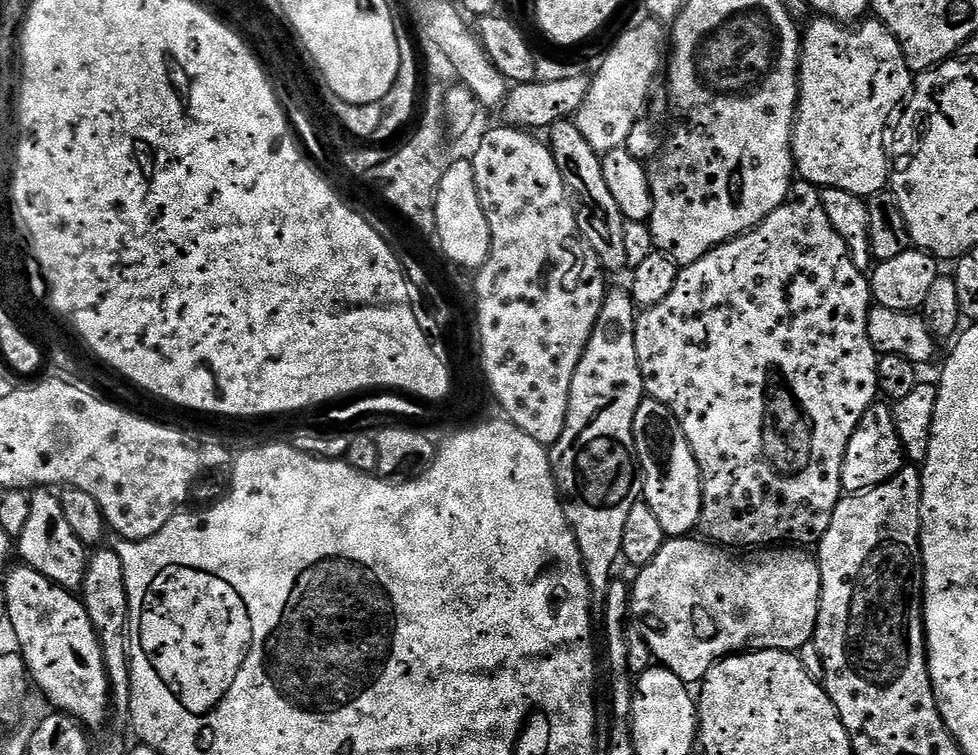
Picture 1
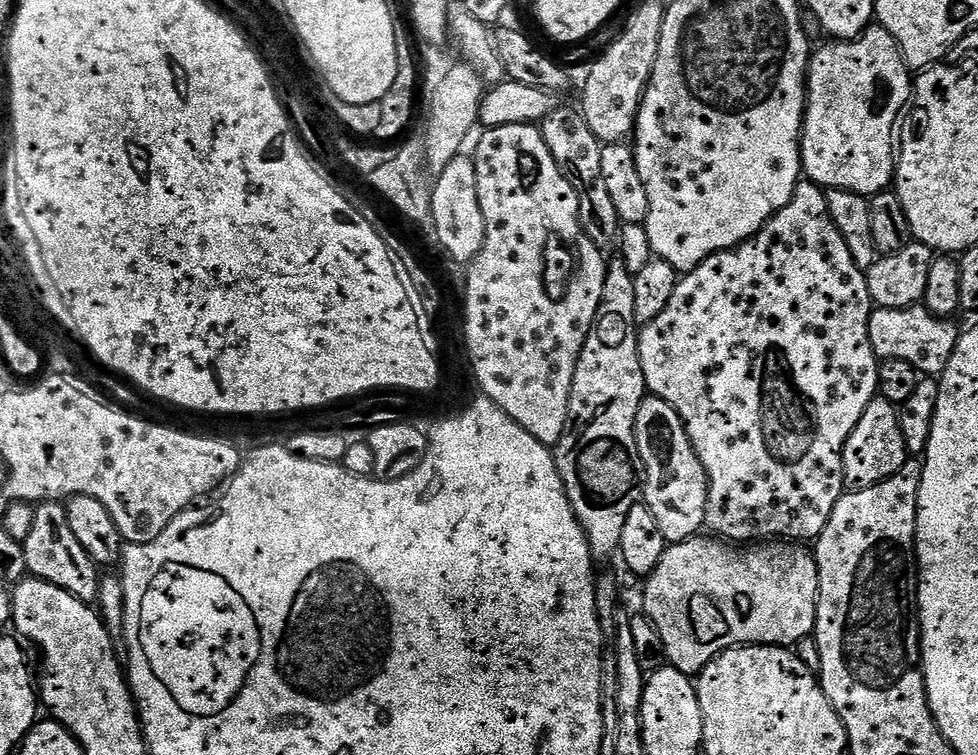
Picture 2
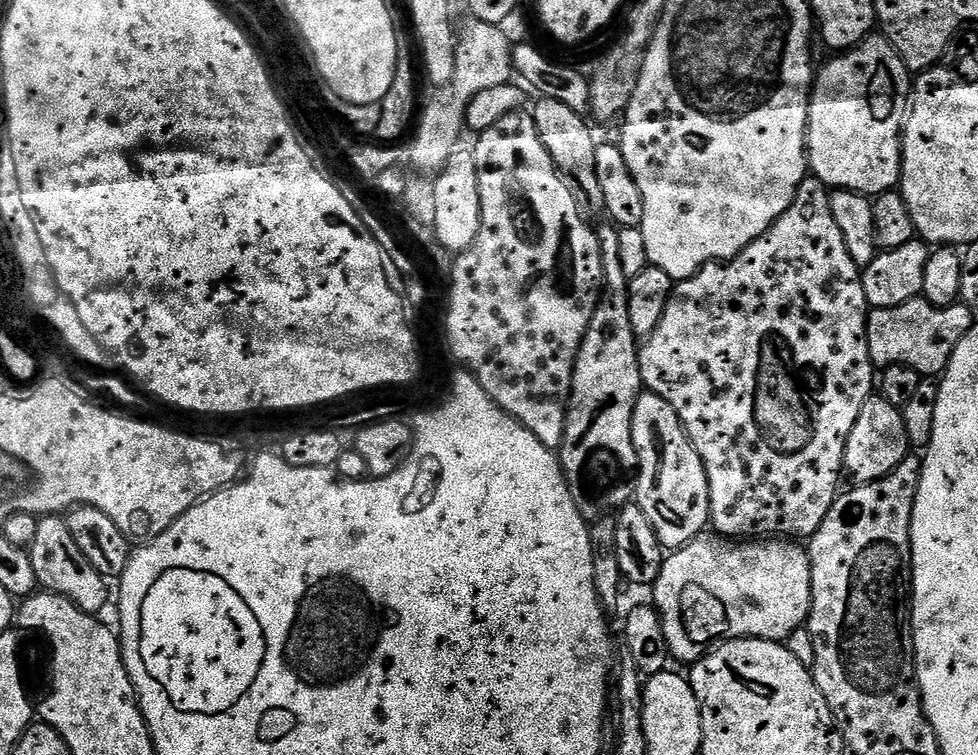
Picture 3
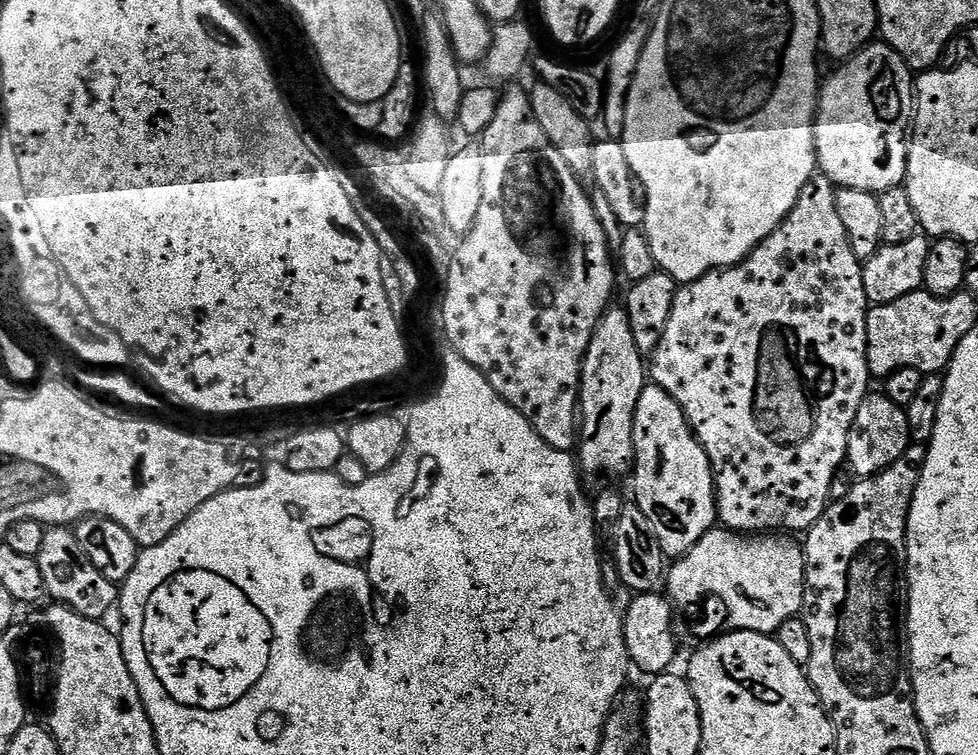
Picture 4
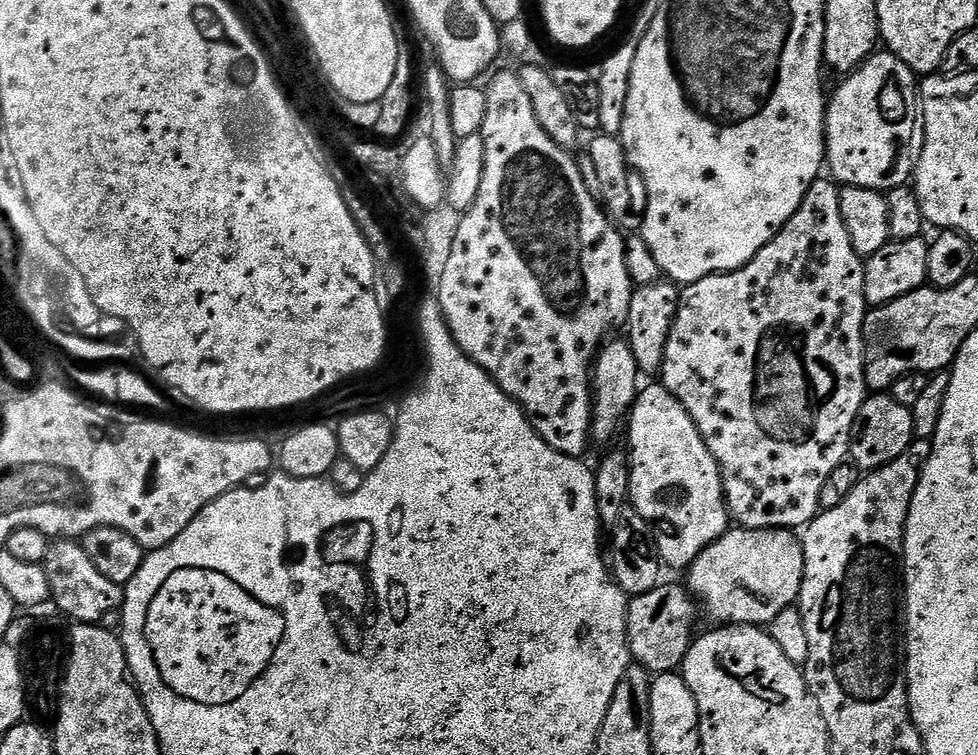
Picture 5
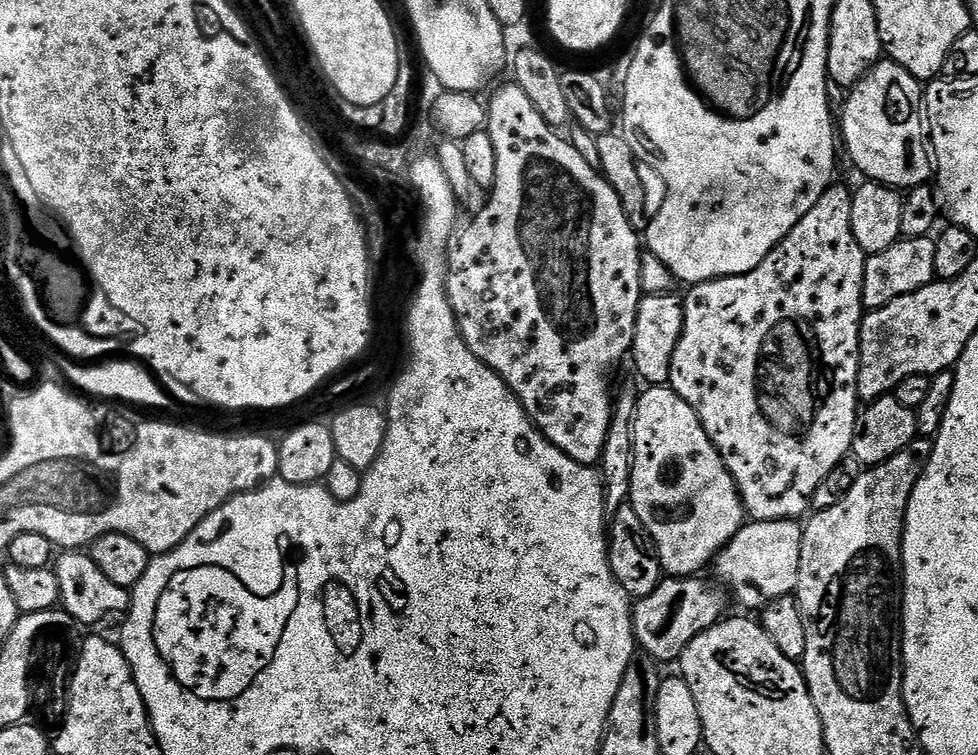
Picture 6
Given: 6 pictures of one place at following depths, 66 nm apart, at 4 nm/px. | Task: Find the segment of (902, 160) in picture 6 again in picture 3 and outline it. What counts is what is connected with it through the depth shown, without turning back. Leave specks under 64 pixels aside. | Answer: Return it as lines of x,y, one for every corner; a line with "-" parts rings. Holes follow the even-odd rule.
873,34
854,48
841,51
833,55
827,65
821,67
815,73
812,86
812,98
808,101
808,166
811,175
817,176
822,183
828,185
829,189
845,188
851,192
861,192
864,196
875,198
882,192
891,192
900,182
900,161
902,159
902,133
904,122
910,111
910,97
914,87
913,77
910,75
904,60
898,53
896,47
888,41
883,34

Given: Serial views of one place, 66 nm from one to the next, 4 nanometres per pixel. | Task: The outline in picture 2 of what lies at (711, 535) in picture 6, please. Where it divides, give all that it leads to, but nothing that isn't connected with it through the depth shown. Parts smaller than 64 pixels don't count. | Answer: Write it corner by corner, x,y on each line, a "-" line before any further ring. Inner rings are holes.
645,395
638,406
636,419
636,441
642,469
642,500
647,504
650,514
658,521
658,530
662,530
668,544
681,544
691,536
697,535
705,527
704,515
708,501
708,475
686,434
684,424
678,414
662,398

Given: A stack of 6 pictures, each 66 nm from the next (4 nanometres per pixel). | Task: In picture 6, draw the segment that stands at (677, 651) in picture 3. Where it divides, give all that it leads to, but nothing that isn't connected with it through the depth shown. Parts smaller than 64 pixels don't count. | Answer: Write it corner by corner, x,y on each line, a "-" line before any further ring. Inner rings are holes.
752,520
730,538
714,561
715,579
744,608
762,610
770,602
795,593
802,558
804,529
794,520

